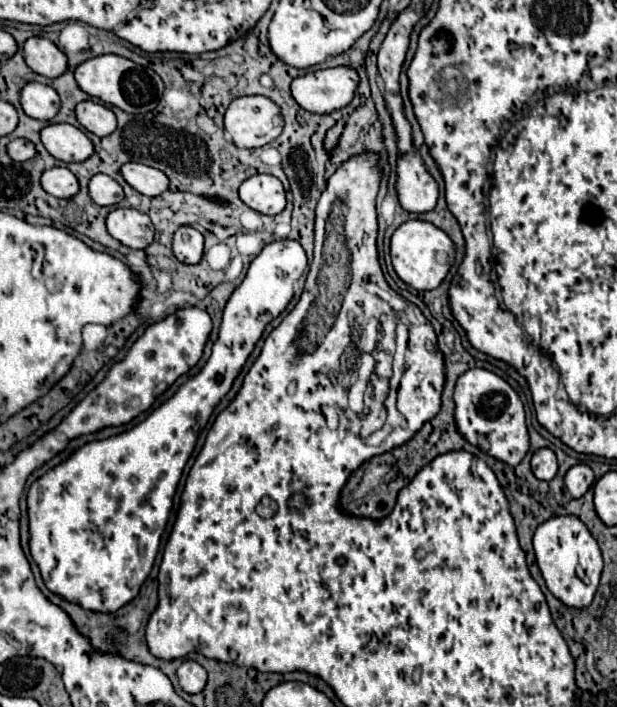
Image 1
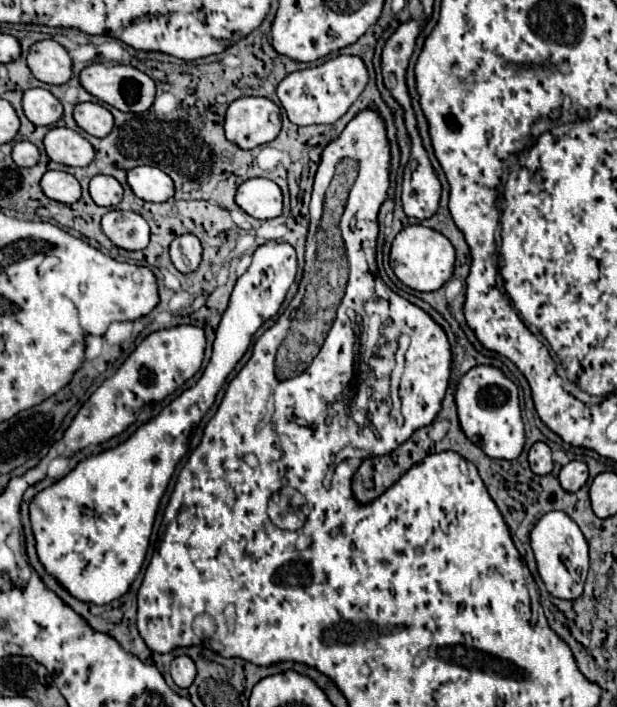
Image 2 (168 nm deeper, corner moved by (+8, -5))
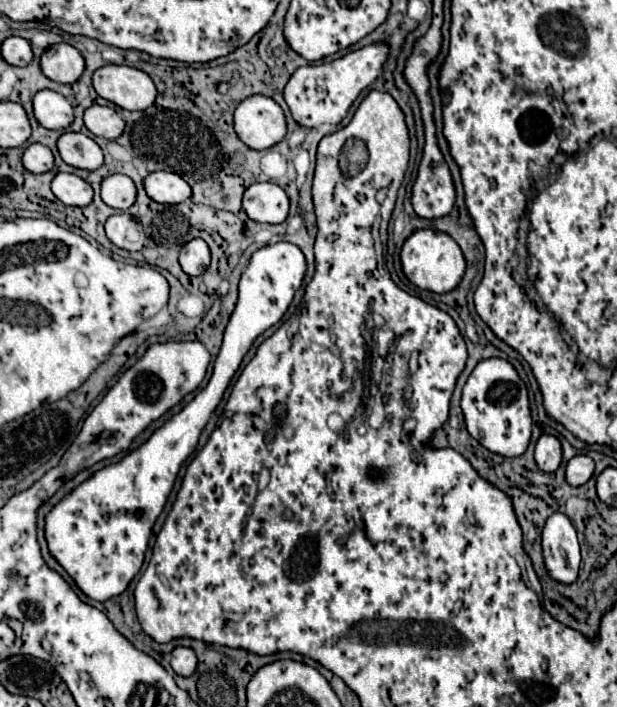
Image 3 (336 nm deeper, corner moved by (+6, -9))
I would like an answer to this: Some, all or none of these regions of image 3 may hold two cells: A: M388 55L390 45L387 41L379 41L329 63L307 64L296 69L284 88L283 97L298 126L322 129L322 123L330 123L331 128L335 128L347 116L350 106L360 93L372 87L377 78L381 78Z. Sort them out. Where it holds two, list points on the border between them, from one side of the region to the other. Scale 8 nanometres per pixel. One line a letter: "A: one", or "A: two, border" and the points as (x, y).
A: one

